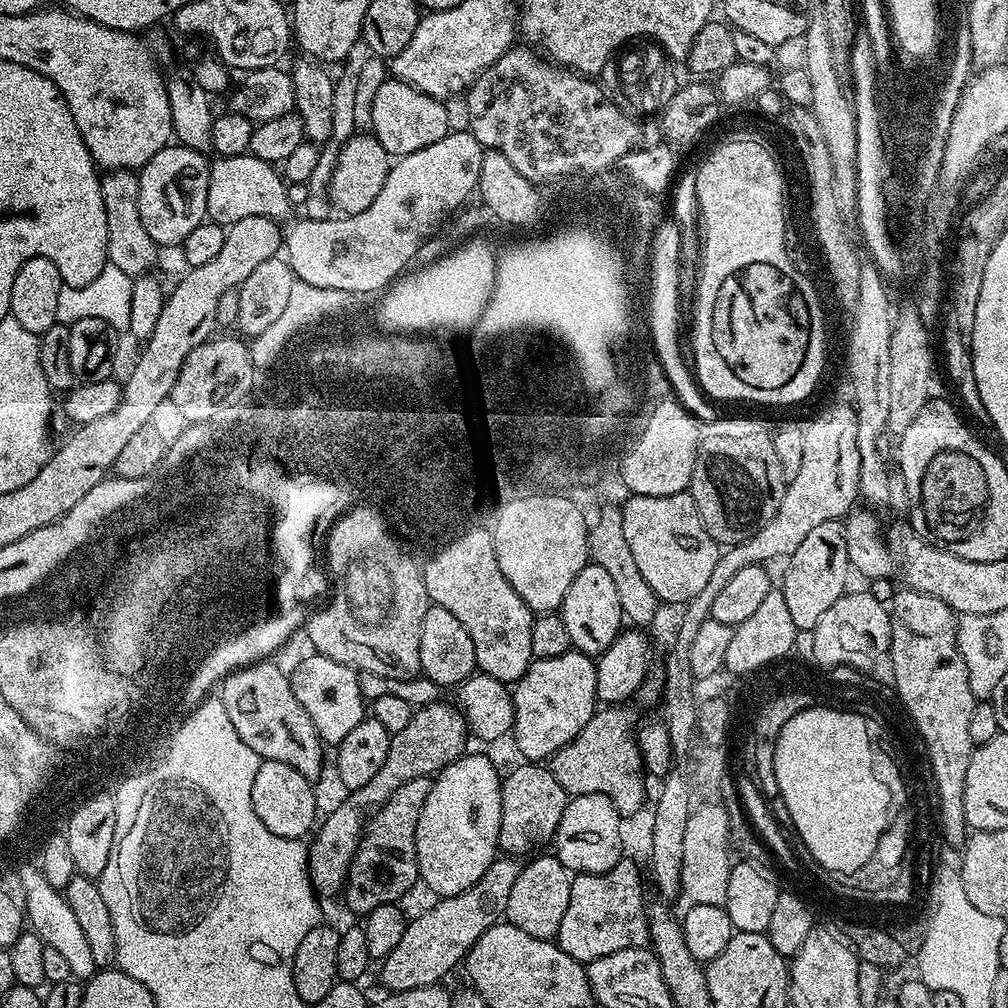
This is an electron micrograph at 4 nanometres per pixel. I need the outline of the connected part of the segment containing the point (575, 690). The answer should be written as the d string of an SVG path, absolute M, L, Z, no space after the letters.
M569 650L558 658L533 659L526 674L517 680L511 693L511 731L525 761L547 761L559 748L575 740L577 734L598 711L596 666L593 657Z

